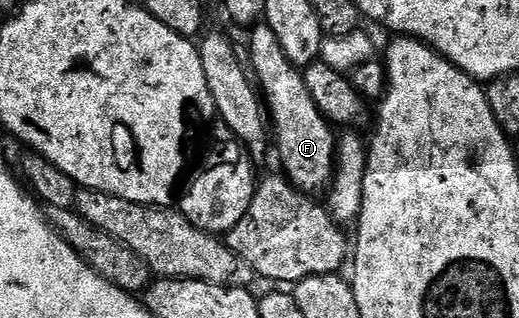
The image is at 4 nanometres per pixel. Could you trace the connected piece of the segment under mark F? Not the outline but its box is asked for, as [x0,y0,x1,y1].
[248,24,336,195]

